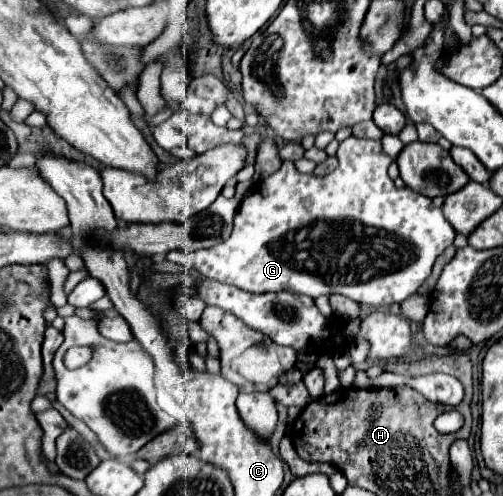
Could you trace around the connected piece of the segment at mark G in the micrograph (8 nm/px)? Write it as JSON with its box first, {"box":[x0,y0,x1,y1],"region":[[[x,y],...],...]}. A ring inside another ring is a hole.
{"box":[191,137,455,305],"region":[[[349,137],[345,141],[341,141],[339,149],[337,149],[337,159],[339,165],[323,175],[301,175],[295,165],[291,161],[283,161],[283,165],[279,167],[279,171],[275,171],[271,177],[267,177],[267,181],[263,181],[263,185],[259,185],[259,189],[255,189],[241,205],[239,211],[235,215],[233,221],[233,231],[229,235],[227,241],[211,247],[211,249],[199,249],[195,253],[191,253],[191,259],[195,261],[195,269],[199,269],[199,273],[203,273],[207,279],[215,279],[221,283],[229,283],[235,285],[239,289],[247,289],[251,293],[265,293],[265,291],[291,291],[291,293],[303,293],[307,297],[321,297],[321,295],[345,295],[357,303],[367,303],[367,305],[399,305],[401,301],[405,301],[409,295],[413,295],[417,291],[417,287],[429,277],[433,261],[437,259],[437,255],[441,255],[449,245],[453,245],[455,239],[455,229],[449,225],[449,221],[443,217],[441,209],[433,207],[429,197],[423,197],[407,187],[397,189],[395,183],[391,181],[391,177],[387,175],[387,167],[391,165],[391,157],[387,157],[381,149],[381,141],[369,141],[369,139],[357,139],[357,137]]]}

